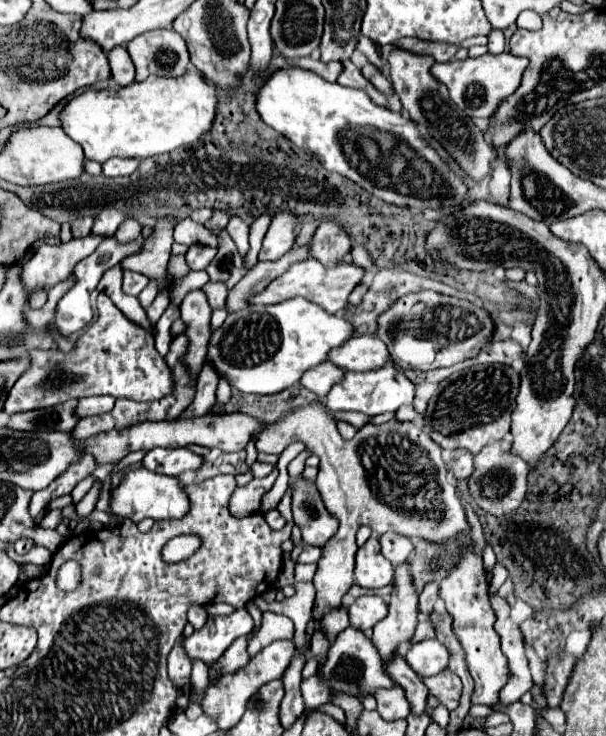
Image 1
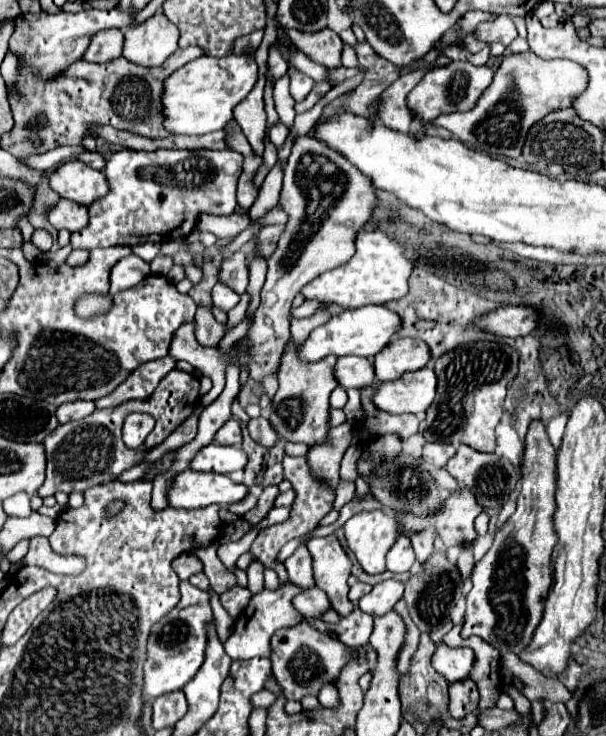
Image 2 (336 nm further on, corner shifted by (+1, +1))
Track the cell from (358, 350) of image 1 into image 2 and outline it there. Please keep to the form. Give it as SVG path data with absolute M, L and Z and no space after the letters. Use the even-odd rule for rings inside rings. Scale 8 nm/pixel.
M396 338L396 342L390 342L388 348L376 354L374 370L380 382L388 382L400 378L404 372L420 370L428 362L430 348L426 342L414 338Z

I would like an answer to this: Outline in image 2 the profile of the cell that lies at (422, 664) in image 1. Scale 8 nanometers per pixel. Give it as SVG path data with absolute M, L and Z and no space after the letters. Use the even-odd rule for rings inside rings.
M440 644L432 656L432 666L448 682L456 682L468 678L474 666L474 658L476 658L474 652L468 648L448 648L446 644Z

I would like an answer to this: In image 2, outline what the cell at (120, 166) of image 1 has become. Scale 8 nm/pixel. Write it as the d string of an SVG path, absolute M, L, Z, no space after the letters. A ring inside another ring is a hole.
M82 152L76 156L80 162L84 162L86 166L92 166L94 170L102 170L104 168L104 158L98 154L98 152Z

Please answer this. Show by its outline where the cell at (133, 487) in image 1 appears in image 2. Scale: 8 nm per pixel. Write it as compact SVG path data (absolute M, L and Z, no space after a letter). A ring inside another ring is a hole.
M186 470L176 476L168 500L174 508L202 508L208 504L234 504L244 500L248 486L230 480L228 476Z

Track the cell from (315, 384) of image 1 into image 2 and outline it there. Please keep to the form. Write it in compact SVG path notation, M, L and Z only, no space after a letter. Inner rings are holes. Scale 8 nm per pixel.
M338 358L336 362L336 378L340 382L340 386L348 388L364 388L370 386L376 378L374 374L374 366L370 358Z

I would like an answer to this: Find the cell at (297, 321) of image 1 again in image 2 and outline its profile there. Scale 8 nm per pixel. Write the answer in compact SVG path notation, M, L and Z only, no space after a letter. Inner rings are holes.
M362 306L356 310L342 310L336 314L328 324L318 326L312 330L304 346L298 350L302 360L316 362L320 358L326 358L328 354L334 356L364 356L364 358L374 358L380 350L384 350L400 330L400 316L384 306Z

